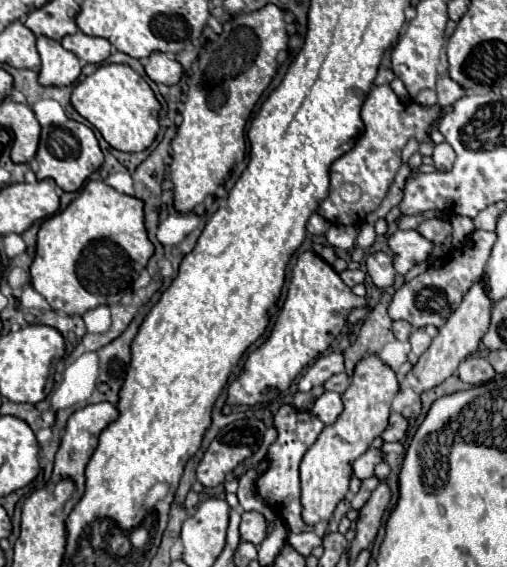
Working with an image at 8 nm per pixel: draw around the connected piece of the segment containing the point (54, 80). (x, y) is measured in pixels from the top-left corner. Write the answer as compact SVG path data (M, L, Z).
M37 37L37 51L41 55L39 83L43 87L61 87L75 83L81 73L81 63L71 51L63 49L61 43L47 37Z

